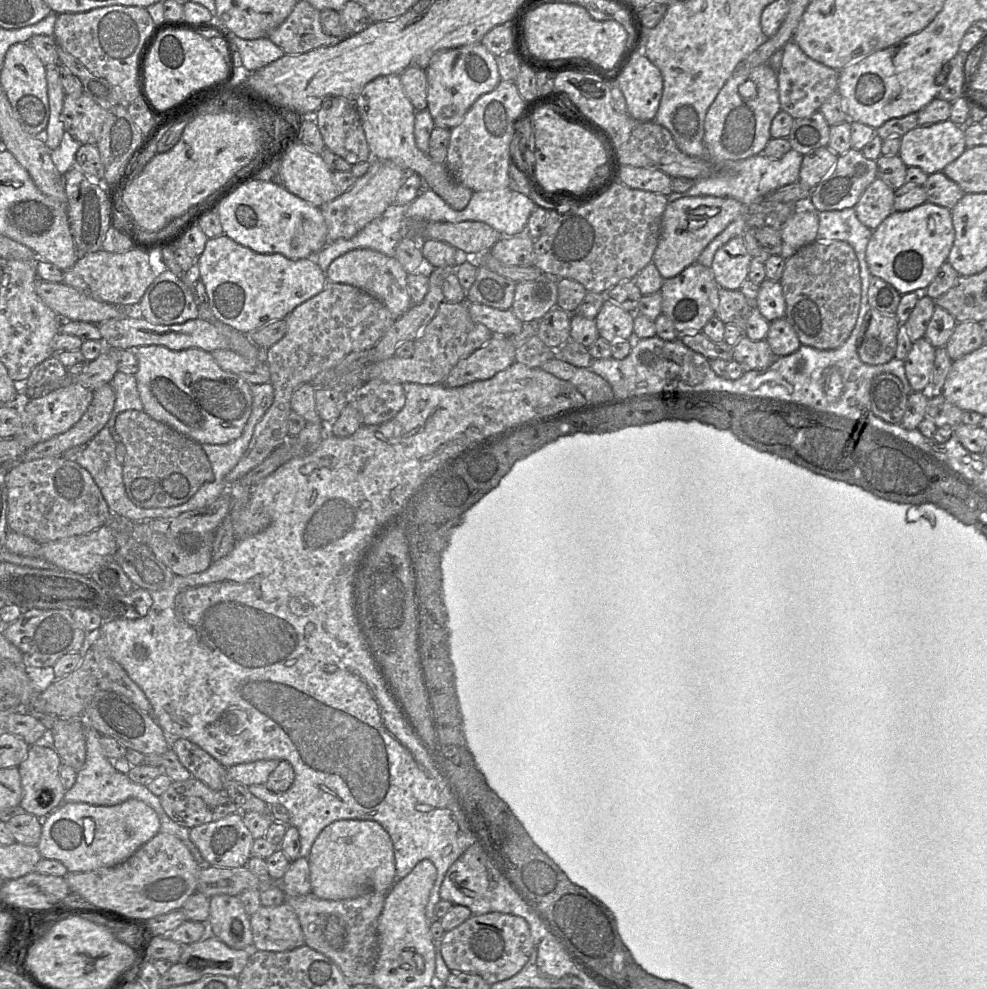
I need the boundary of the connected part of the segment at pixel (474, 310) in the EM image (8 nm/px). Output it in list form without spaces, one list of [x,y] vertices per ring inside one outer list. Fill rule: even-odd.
[[[469,303],[468,310],[472,320],[485,325],[493,334],[516,335],[524,324],[511,309],[500,310],[480,303]]]

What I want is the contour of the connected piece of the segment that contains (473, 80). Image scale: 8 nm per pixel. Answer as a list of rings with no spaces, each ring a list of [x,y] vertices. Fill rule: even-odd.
[[[481,43],[439,51],[426,68],[427,110],[435,127],[452,129],[458,126],[474,102],[493,91],[500,83],[496,57]]]

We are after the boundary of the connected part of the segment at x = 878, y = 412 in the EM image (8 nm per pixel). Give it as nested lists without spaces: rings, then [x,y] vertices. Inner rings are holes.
[[[882,373],[872,380],[871,410],[880,419],[891,424],[901,424],[907,401],[908,394],[905,392],[901,380],[895,375]]]

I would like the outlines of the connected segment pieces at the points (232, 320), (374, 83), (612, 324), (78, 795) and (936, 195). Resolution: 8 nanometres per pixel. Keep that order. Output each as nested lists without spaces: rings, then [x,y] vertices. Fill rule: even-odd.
[[[224,234],[208,239],[197,265],[214,317],[243,334],[285,319],[296,307],[320,293],[327,282],[314,258],[291,260],[278,253],[260,254]]]
[[[400,75],[379,76],[367,83],[355,99],[372,159],[385,160],[421,177],[425,188],[439,195],[454,210],[466,208],[473,191],[456,182],[444,164],[434,162],[418,149],[414,137],[416,111],[404,93]]]
[[[606,299],[595,316],[599,336],[609,343],[633,338],[634,313]]]
[[[85,721],[85,743],[86,743],[86,759],[83,767],[77,771],[77,777],[74,785],[66,790],[63,798],[63,803],[68,802],[82,802],[96,806],[112,806],[124,802],[127,799],[135,798],[143,801],[152,807],[160,820],[160,831],[170,833],[179,838],[189,849],[195,860],[200,865],[206,865],[199,855],[199,852],[189,837],[187,827],[183,827],[173,821],[164,811],[160,798],[153,794],[147,785],[133,782],[127,775],[125,768],[120,764],[114,763],[110,760],[100,743],[101,734]]]
[[[942,171],[928,176],[924,184],[927,201],[951,210],[964,196],[957,183],[949,179]]]

